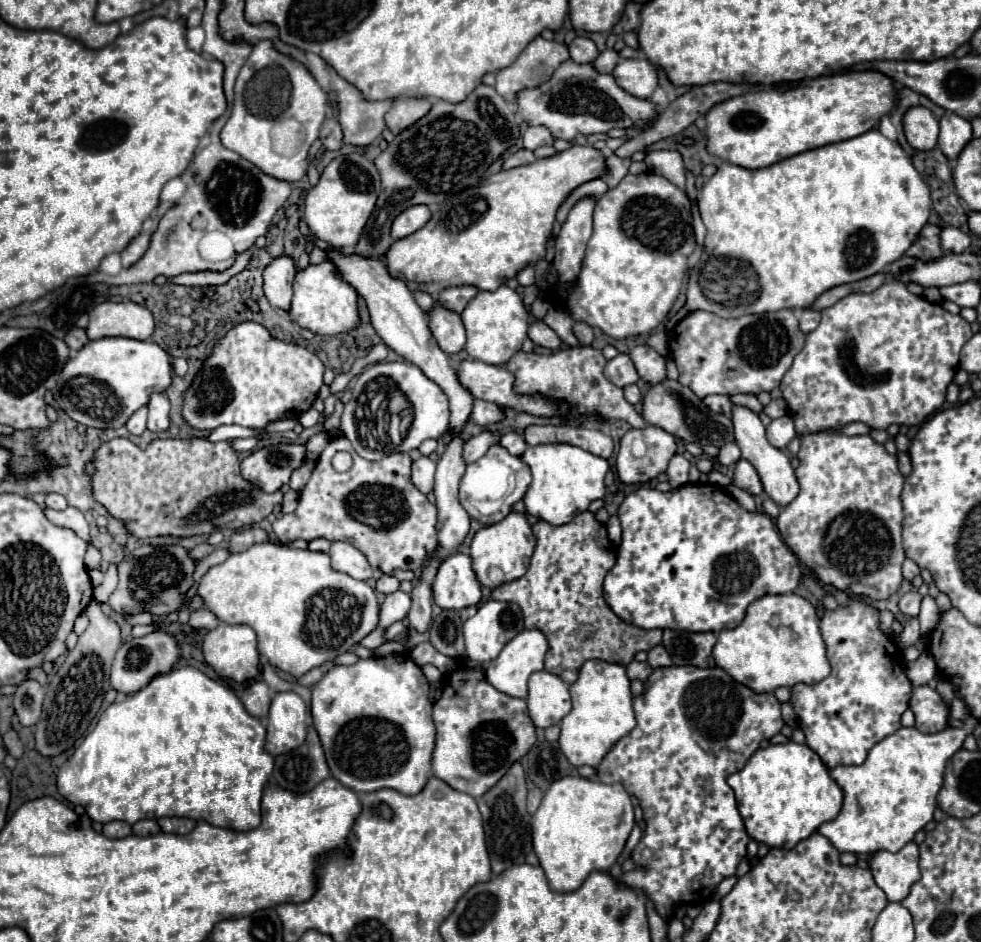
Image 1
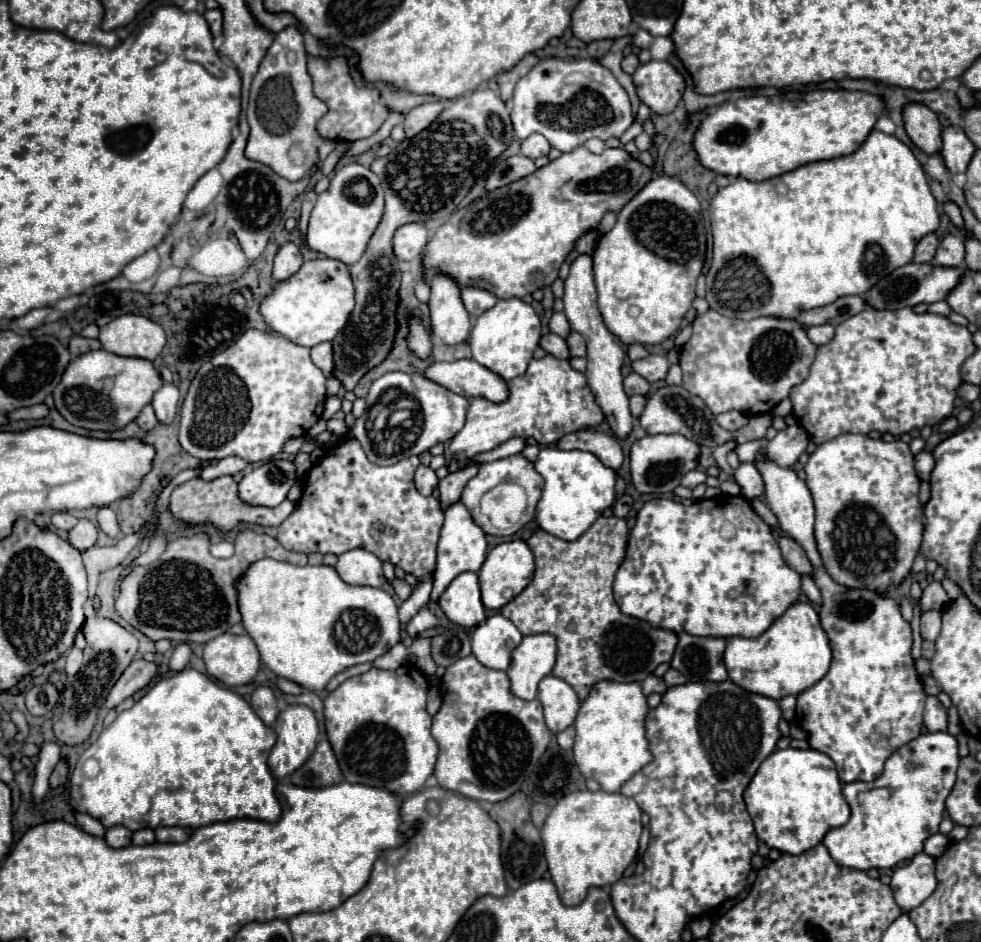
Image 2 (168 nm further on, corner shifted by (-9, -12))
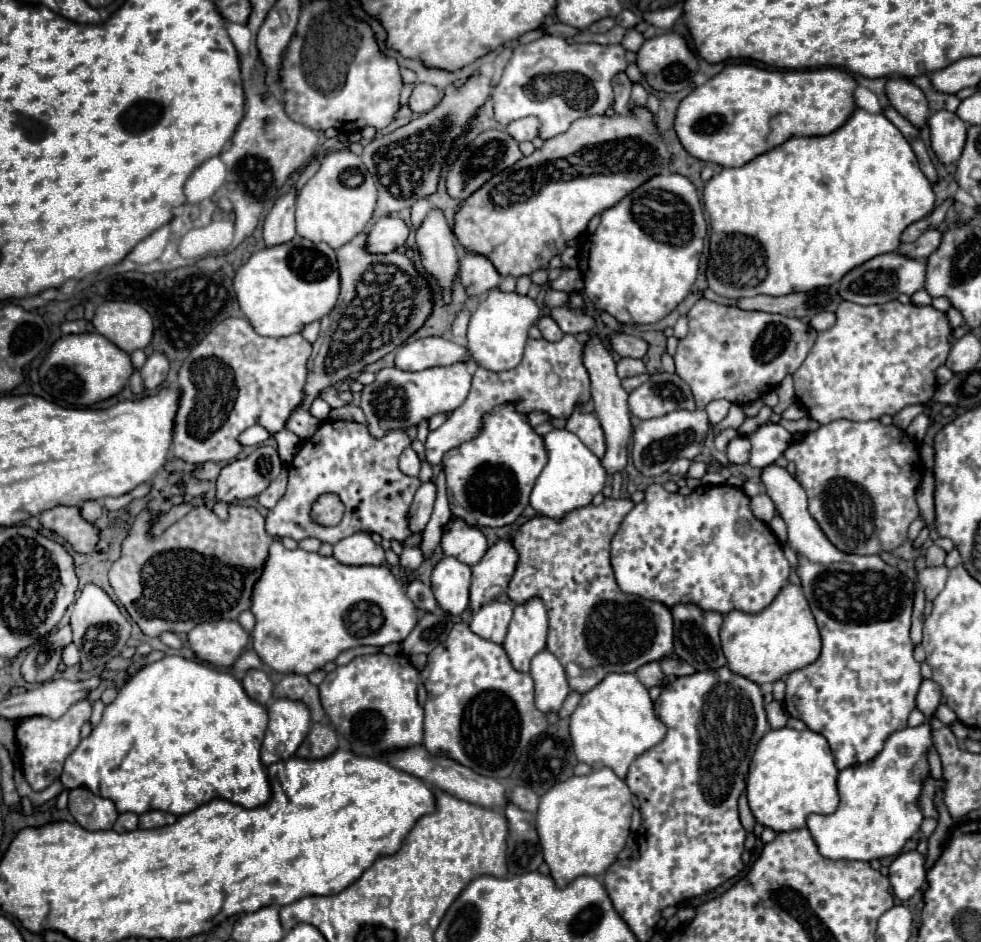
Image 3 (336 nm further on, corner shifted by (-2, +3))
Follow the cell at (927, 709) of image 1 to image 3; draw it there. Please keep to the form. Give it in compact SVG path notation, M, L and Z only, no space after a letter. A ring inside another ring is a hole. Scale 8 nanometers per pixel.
M923 680L921 688L919 688L919 694L917 694L917 708L927 716L931 718L939 706L939 700L941 700L941 690L939 686L933 682L933 680Z

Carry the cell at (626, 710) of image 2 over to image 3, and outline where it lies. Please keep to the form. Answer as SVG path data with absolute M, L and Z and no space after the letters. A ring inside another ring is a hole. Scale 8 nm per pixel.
M609 674L601 684L583 694L577 710L571 714L571 740L573 750L579 762L589 764L593 770L609 766L619 778L625 778L631 762L645 754L649 748L659 744L665 738L665 724L655 716L653 702L649 698L647 688L637 680L635 674Z

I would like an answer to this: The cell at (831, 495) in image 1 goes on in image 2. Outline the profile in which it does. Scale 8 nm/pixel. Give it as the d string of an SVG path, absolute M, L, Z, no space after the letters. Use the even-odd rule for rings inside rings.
M840 435L832 441L826 441L822 445L816 447L816 451L808 457L808 463L804 465L806 471L806 485L814 497L814 507L816 507L816 525L814 525L814 535L816 535L816 545L822 557L822 565L828 571L828 575L848 587L848 589L870 589L876 593L882 593L884 589L888 589L890 585L900 585L912 569L912 563L918 555L920 549L920 541L922 541L922 505L918 501L918 487L920 487L920 479L914 471L914 455L910 453L908 445L904 441L878 441L878 439L870 439L868 435Z

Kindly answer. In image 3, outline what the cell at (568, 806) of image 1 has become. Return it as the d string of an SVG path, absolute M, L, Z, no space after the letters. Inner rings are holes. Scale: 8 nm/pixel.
M603 768L603 770L591 772L587 776L571 776L569 780L559 782L553 788L549 788L539 800L537 832L539 832L539 842L543 848L545 862L551 870L555 884L559 888L565 888L577 876L603 874L625 846L625 840L629 836L631 812L633 812L631 790L625 784L625 780L621 780L611 768Z

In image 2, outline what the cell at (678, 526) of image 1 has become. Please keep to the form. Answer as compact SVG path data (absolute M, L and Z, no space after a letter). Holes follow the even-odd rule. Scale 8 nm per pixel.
M736 495L694 501L690 507L672 499L652 499L636 515L626 559L614 579L614 599L620 611L644 619L652 627L674 633L688 631L700 637L758 637L778 619L802 593L802 575L788 567L772 529L756 515L752 505Z

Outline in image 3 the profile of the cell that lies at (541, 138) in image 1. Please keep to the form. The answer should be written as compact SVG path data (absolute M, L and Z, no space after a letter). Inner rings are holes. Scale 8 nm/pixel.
M533 116L521 118L521 120L515 120L515 122L507 124L507 134L513 136L517 142L533 140L537 136L537 130L539 130L539 120L533 118Z

